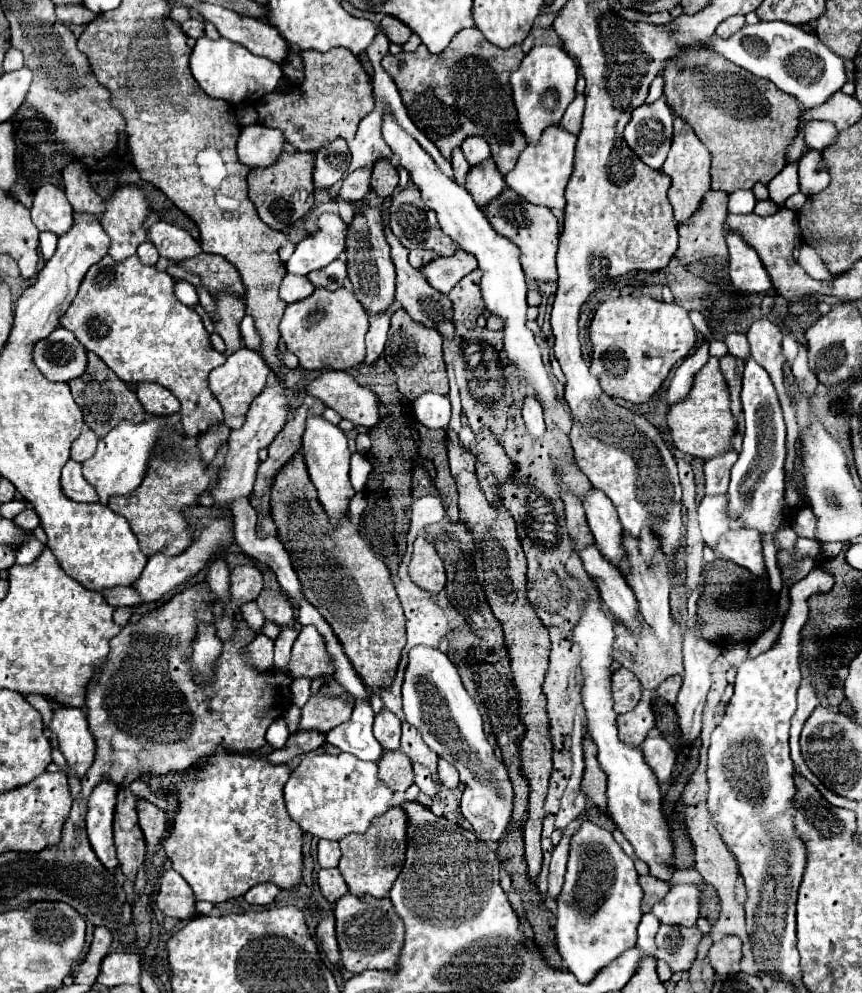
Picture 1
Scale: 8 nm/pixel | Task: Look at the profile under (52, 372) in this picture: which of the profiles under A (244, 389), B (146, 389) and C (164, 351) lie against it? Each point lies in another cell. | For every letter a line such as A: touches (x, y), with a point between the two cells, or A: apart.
A: apart
B: apart
C: touches (75, 337)

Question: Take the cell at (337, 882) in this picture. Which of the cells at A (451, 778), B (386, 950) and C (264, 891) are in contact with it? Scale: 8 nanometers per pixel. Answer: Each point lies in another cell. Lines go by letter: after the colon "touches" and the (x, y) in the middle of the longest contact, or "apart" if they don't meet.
A: apart
B: touches (341, 896)
C: apart

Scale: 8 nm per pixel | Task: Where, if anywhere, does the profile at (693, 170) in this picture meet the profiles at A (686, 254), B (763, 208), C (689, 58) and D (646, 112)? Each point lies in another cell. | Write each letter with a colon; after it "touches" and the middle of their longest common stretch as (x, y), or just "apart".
A: touches (696, 208)
B: apart
C: touches (702, 144)
D: touches (671, 142)

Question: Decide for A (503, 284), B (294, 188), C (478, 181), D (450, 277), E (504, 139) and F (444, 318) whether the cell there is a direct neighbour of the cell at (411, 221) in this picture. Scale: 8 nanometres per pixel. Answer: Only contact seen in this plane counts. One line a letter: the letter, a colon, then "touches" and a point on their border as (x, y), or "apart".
A: touches (435, 215)
B: apart
C: apart
D: touches (448, 256)
E: apart
F: touches (396, 236)

